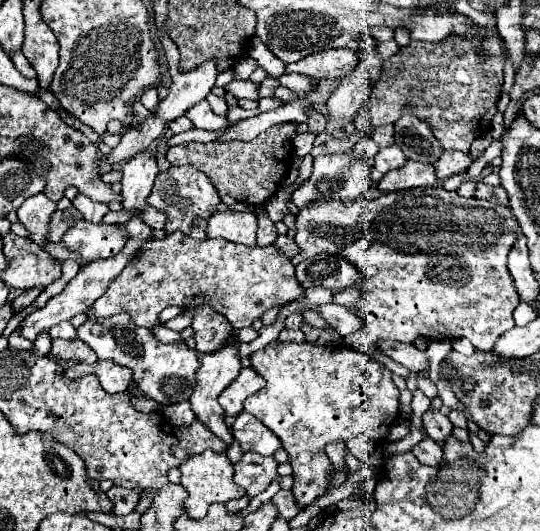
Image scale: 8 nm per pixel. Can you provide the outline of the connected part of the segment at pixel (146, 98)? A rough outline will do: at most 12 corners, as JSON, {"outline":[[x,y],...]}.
{"outline":[[147,88],[141,102],[147,110],[159,104],[157,88]]}

